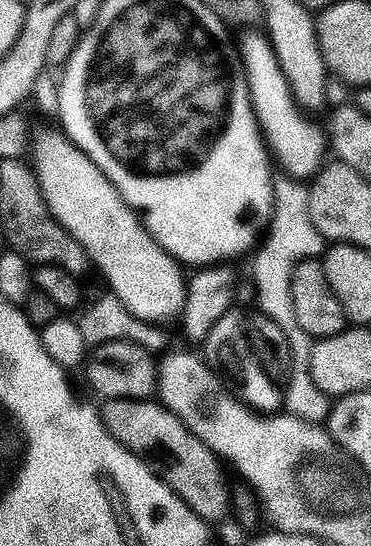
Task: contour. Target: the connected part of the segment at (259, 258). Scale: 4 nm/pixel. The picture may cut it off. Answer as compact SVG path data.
M297 180L286 182L285 190L278 189L275 194L275 205L267 226L269 243L253 258L253 290L257 293L257 306L262 310L262 315L280 328L288 353L305 356L310 352L311 335L302 328L295 316L291 276L297 263L320 259L327 249L327 240L315 228L309 215L308 189Z

